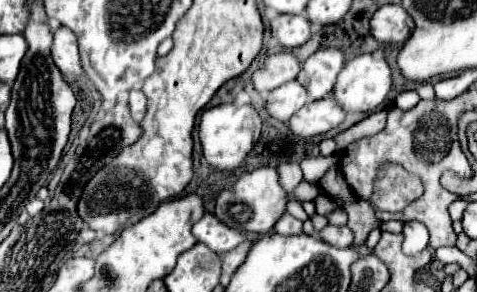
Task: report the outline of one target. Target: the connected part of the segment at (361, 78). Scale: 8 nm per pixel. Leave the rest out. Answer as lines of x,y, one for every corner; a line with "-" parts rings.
371,52
371,54
361,54
345,62
331,96
337,98
341,108
345,112
373,112
389,94
391,90
391,68
387,66
383,52

